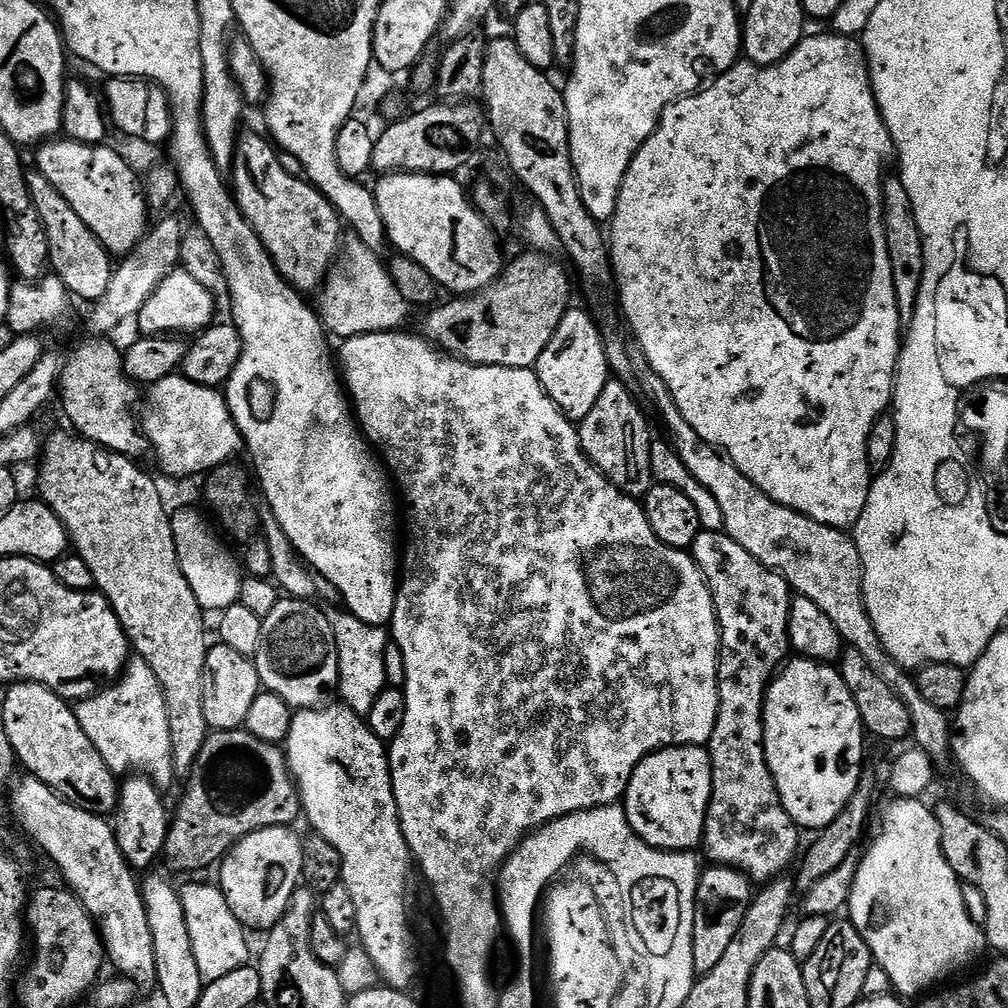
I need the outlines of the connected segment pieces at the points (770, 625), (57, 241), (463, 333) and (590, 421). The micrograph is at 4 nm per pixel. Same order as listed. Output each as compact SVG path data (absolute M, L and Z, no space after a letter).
M702 530L691 546L690 555L692 559L695 560L697 566L700 567L700 573L704 575L705 582L708 583L708 589L712 595L714 610L716 611L716 621L720 623L720 661L718 662L720 705L718 706L718 718L714 726L714 734L709 738L706 745L708 756L712 760L712 797L710 798L708 817L706 818L706 826L704 827L702 852L705 852L705 854L712 859L709 861L711 861L713 865L723 866L725 868L737 868L739 872L747 874L748 879L753 882L767 882L777 879L777 877L783 873L780 871L782 871L795 856L797 859L798 853L802 848L802 843L800 844L801 829L792 821L790 814L782 806L780 795L776 789L776 783L770 774L768 763L764 757L764 697L768 691L768 685L772 683L774 677L781 671L782 665L790 656L788 623L790 622L790 606L792 605L793 593L790 591L788 584L784 581L780 573L773 572L771 568L762 566L762 562L758 562L758 558L754 558L754 554L746 554L746 550L742 550L742 546L738 546L738 542L734 542L734 538L730 538L723 531L708 532L708 530Z
M39 170L27 173L30 198L34 202L34 210L38 210L38 218L42 218L42 226L46 226L46 242L50 246L48 263L51 271L63 280L69 293L80 300L95 302L110 290L110 278L114 271L112 253L98 242L94 230L82 222L80 215L70 207L70 202L58 194L58 189Z
M524 250L490 287L433 307L424 320L424 339L438 346L441 352L468 364L532 368L573 303L572 288L564 274L565 265L552 259L556 258Z
M615 378L609 379L608 385L598 394L594 410L579 421L580 448L586 458L619 492L633 498L648 495L654 483L650 470L650 446L654 436L648 429L648 420L640 409L638 401L632 397L629 385Z

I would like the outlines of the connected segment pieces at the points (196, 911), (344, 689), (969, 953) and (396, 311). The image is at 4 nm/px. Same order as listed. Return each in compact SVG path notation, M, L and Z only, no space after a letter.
M215 883L188 884L180 888L180 897L182 910L186 910L186 926L190 930L194 958L205 981L217 980L230 974L230 970L245 967L249 963L249 933L234 914L234 910L230 910L230 902L226 902L224 891Z
M327 607L325 612L327 620L331 624L331 629L334 630L335 644L338 646L340 676L337 684L338 696L345 707L366 718L370 710L373 709L378 694L388 684L385 670L385 652L390 638L383 627L363 623L352 613L337 608Z
M892 798L885 806L876 837L867 841L868 849L866 844L864 857L859 857L846 905L847 919L852 921L872 951L875 967L886 970L889 985L893 989L897 988L895 991L904 998L919 997L935 989L939 980L962 971L986 948L984 928L974 923L970 914L966 914L966 902L962 902L960 889L962 881L944 857L935 811L931 807L927 808L924 802L920 798Z
M355 238L349 240L349 244L347 241L342 248L342 263L319 289L318 315L321 324L333 337L340 336L341 341L367 332L394 332L403 329L404 319L410 313L410 305L406 298L402 298L402 294L398 294L398 286L394 286L385 261L380 261L381 257L371 252L362 241Z

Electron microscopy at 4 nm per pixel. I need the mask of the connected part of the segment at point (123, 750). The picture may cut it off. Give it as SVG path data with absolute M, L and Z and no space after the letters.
M129 659L119 680L101 687L96 695L79 701L74 711L86 738L94 742L94 750L102 754L102 762L106 762L111 772L143 774L153 780L157 788L168 790L174 781L174 769L166 698L158 678L154 678L154 670L150 670L144 660Z

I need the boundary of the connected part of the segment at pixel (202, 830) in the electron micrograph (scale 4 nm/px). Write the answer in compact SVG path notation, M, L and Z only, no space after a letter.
M237 730L235 732L213 731L207 742L202 746L202 754L198 754L195 766L192 767L190 775L187 777L188 789L184 792L184 797L180 800L180 809L175 809L174 819L168 825L168 837L164 843L162 853L163 859L168 859L168 864L176 872L196 872L199 868L208 868L219 865L220 861L227 856L228 851L239 842L243 836L254 834L263 828L283 828L295 825L296 819L301 819L302 809L300 806L300 794L296 791L296 782L292 779L292 771L288 769L288 757L285 749L279 744L262 742L262 738L254 738L247 730Z

